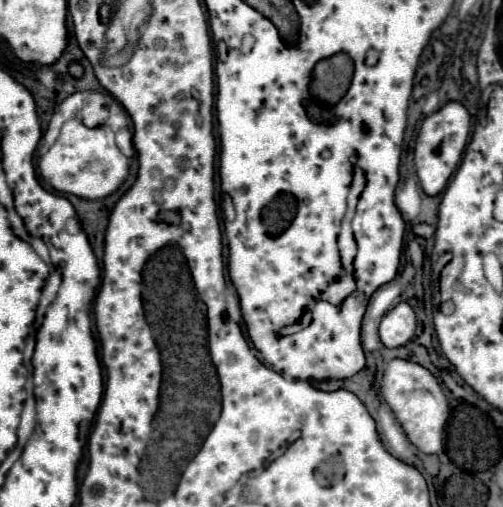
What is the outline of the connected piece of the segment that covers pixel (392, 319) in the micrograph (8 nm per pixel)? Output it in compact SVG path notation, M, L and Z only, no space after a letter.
M399 303L381 321L379 337L385 347L401 347L415 335L415 311L409 303Z

